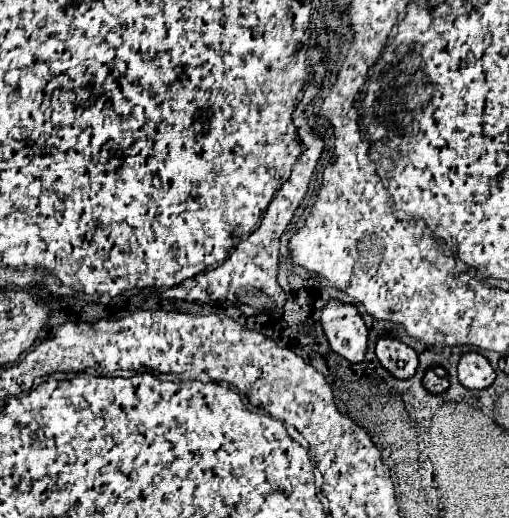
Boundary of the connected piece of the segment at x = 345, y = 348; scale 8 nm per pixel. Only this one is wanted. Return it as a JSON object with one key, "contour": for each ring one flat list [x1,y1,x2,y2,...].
{"contour":[[329,300,321,312,321,324,331,348,349,362,361,362,367,348,367,326,353,304]]}

